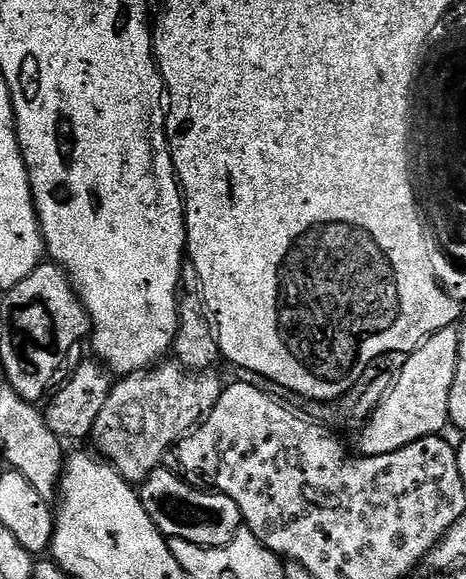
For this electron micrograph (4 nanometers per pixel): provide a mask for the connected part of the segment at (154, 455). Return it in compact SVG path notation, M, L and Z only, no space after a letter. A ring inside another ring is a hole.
M167 362L159 363L157 366L144 371L144 372L133 372L130 376L123 376L117 381L110 389L110 397L108 402L104 402L104 410L100 410L100 418L96 418L94 423L94 431L92 433L92 441L94 440L93 447L96 449L97 455L101 456L102 459L106 460L113 468L118 471L122 477L128 481L128 483L138 486L141 485L142 481L147 480L149 476L153 474L156 469L163 463L162 460L166 456L166 451L173 449L177 445L178 441L186 435L187 432L198 427L202 423L204 417L209 414L212 409L216 406L216 402L222 396L222 389L224 387L223 381L220 382L216 377L210 376L209 371L205 372L188 372L181 364L177 362Z

